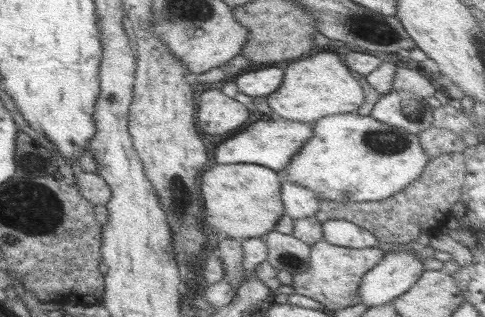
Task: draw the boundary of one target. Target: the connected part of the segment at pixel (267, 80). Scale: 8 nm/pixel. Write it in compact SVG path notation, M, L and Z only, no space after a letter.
M257 67L257 71L253 73L243 73L237 79L233 79L237 90L247 97L265 97L269 93L273 93L279 83L282 81L283 75L281 69L275 67Z

